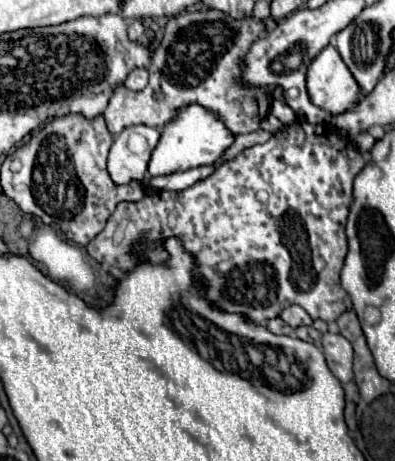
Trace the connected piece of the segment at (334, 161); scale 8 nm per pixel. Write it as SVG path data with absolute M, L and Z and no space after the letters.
M296 120L272 134L268 142L244 148L236 158L216 166L206 180L200 180L186 190L152 190L138 202L120 202L104 230L86 246L86 250L100 264L104 260L122 272L128 272L138 264L138 256L146 256L152 262L164 262L168 254L158 242L178 234L184 248L196 258L196 274L206 284L206 298L220 310L246 314L252 322L264 324L276 318L286 306L298 304L312 318L330 324L346 310L352 310L352 300L340 286L340 268L348 252L344 226L352 202L352 180L364 164L366 162L352 148L350 140L346 136L342 138L336 128L312 126L304 120Z

